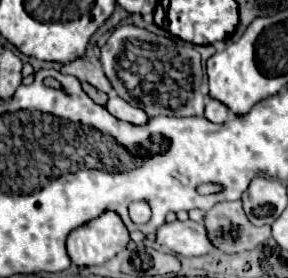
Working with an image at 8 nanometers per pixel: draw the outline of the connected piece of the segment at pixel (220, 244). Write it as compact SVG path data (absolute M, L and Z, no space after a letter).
M241 200L215 204L205 216L205 228L215 248L225 254L251 250L271 236L269 226L257 228L247 220Z

